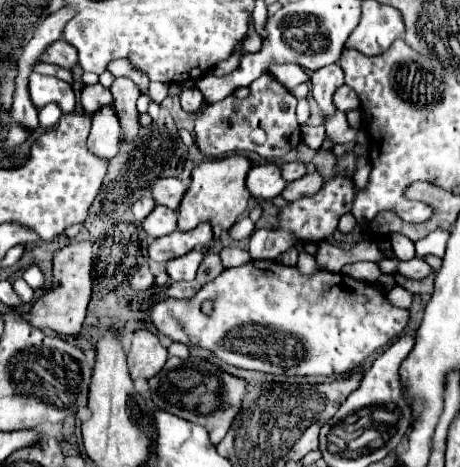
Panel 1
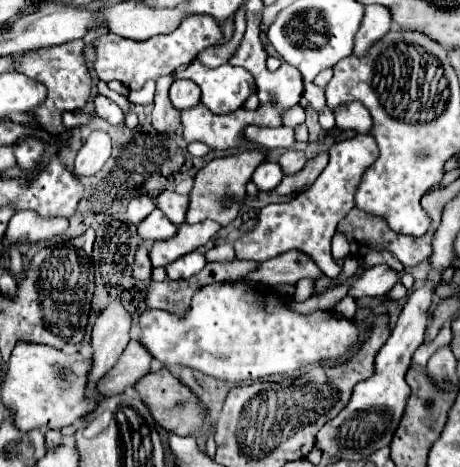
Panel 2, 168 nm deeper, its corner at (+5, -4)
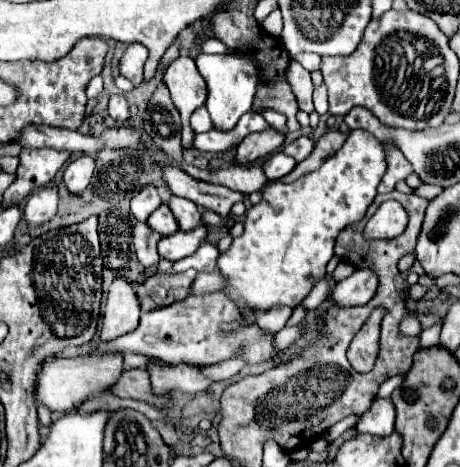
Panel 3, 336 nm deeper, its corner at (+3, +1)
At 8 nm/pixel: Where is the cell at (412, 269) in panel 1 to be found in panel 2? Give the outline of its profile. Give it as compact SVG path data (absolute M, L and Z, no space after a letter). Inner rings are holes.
M380 264L380 266L374 266L374 268L368 268L348 290L348 294L352 298L364 298L364 296L384 296L394 284L398 284L398 272L392 270L390 266L386 264Z

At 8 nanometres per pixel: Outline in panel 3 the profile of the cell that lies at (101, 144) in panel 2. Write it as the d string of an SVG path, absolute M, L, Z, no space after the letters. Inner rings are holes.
M80 155L78 159L74 159L66 171L64 171L64 185L70 191L70 195L80 197L84 193L84 189L88 187L92 173L94 173L96 161L90 155Z

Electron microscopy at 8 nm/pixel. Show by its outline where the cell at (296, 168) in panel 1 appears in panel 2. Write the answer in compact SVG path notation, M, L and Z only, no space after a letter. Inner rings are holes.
M286 150L286 152L280 156L278 164L280 164L280 168L282 168L282 172L284 172L286 176L292 176L292 174L296 174L296 172L300 172L300 170L304 168L306 158L304 158L304 152Z

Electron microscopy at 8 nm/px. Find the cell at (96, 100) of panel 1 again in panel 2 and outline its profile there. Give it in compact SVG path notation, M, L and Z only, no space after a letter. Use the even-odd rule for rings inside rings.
M96 96L94 98L94 112L96 112L96 116L108 120L110 124L118 124L118 122L124 120L124 112L120 110L120 106L114 104L106 96Z

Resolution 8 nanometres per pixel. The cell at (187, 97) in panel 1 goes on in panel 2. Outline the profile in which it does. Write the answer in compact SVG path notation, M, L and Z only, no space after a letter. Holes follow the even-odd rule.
M176 78L174 84L170 86L170 100L172 100L174 108L178 108L178 110L194 108L200 102L200 88L192 80Z

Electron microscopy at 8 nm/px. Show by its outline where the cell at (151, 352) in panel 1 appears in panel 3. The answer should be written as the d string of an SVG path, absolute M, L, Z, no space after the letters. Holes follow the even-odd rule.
M84 355L74 359L52 359L46 361L38 375L36 385L36 401L44 403L50 411L72 411L78 409L78 405L86 399L86 395L102 393L118 379L118 373L122 373L124 363L122 355Z

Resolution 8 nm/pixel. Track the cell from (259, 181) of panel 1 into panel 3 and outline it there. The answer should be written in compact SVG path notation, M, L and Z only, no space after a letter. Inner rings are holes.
M274 153L274 155L270 155L266 161L264 161L264 173L266 173L266 177L270 179L270 181L276 181L276 179L282 179L282 177L286 177L292 169L296 167L296 161L292 159L292 157L288 157L286 153Z

